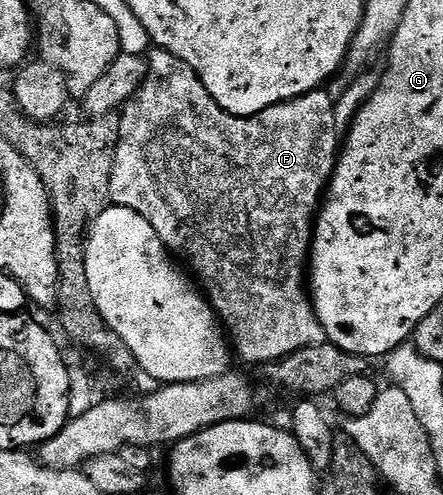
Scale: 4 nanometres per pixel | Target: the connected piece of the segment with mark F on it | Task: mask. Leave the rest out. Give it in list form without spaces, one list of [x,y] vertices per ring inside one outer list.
[[[153,50],[147,56],[147,71],[141,87],[132,93],[131,99],[121,112],[119,142],[109,179],[109,198],[116,207],[135,210],[135,214],[147,218],[147,222],[151,222],[155,234],[159,234],[166,249],[174,257],[182,256],[193,267],[192,275],[199,281],[200,291],[212,304],[236,355],[238,352],[243,359],[250,360],[257,366],[264,366],[283,359],[292,352],[303,350],[304,347],[319,346],[326,341],[325,330],[319,322],[317,311],[313,309],[311,292],[307,287],[307,265],[311,260],[317,213],[332,179],[333,169],[337,167],[338,155],[337,116],[333,113],[333,100],[325,90],[308,92],[294,100],[271,106],[254,116],[232,116],[213,101],[211,94],[207,94],[203,82],[197,77],[195,70],[187,66],[187,62],[175,58],[175,54],[170,52]]]

